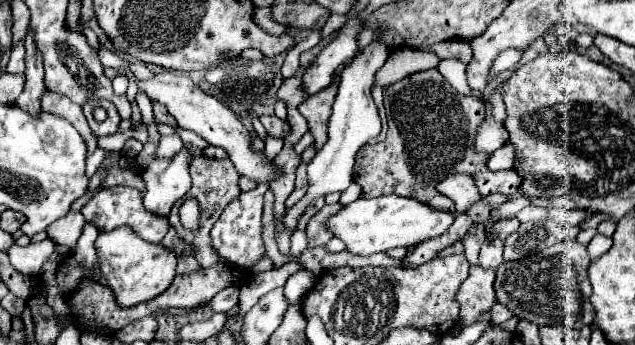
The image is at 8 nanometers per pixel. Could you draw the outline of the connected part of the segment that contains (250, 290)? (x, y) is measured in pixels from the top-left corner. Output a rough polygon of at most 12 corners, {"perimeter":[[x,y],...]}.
{"perimeter":[[298,263],[252,276],[240,287],[244,315],[268,291],[285,285],[290,275],[305,269]]}

